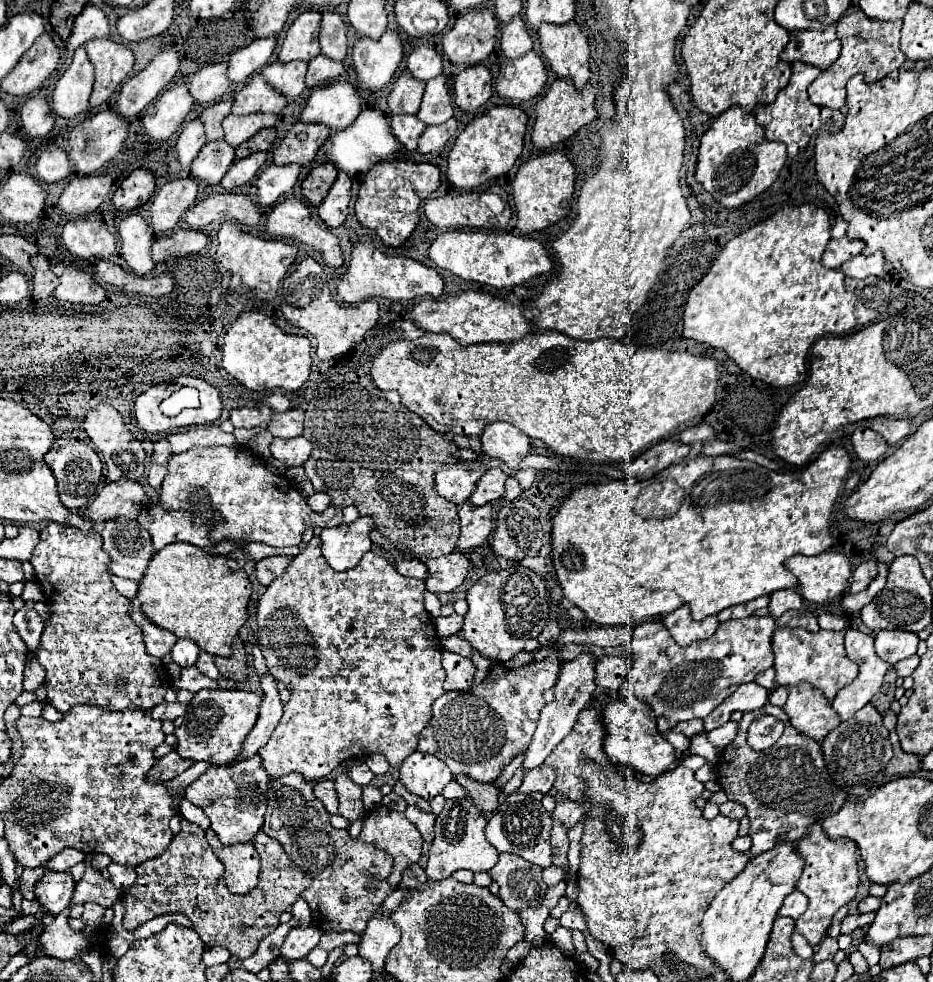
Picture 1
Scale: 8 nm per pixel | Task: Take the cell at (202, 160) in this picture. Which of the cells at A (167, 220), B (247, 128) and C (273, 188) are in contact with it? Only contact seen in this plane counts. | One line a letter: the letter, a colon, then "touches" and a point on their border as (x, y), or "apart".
A: touches (194, 178)
B: touches (229, 142)
C: apart

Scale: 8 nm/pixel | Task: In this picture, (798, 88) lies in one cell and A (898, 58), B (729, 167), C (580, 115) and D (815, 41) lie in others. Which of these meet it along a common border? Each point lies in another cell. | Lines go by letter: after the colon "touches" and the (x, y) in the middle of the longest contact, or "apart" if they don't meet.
A: touches (809, 97)
B: touches (770, 139)
C: apart
D: touches (807, 64)

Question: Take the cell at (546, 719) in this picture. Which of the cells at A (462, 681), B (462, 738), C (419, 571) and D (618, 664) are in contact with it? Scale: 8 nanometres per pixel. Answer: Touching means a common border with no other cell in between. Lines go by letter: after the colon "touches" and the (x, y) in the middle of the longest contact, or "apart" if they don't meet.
A: apart
B: touches (535, 728)
C: apart
D: touches (594, 673)

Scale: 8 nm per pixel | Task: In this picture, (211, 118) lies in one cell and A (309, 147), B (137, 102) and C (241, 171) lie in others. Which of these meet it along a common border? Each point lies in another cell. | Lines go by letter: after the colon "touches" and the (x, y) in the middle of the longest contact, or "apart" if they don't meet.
A: apart
B: apart
C: apart

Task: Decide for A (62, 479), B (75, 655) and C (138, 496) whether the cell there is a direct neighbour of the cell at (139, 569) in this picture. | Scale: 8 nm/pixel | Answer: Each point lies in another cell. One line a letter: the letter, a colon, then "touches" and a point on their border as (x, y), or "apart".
A: apart
B: touches (105, 551)
C: touches (118, 518)

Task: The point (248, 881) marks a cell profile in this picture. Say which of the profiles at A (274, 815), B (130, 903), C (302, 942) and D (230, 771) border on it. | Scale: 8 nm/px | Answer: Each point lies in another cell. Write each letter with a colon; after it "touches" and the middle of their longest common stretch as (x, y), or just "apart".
A: apart
B: touches (224, 867)
C: apart
D: touches (229, 844)

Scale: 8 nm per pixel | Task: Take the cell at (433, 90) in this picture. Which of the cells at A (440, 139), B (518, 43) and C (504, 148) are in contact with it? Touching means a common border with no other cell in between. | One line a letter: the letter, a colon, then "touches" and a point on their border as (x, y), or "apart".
A: touches (440, 123)
B: apart
C: apart

